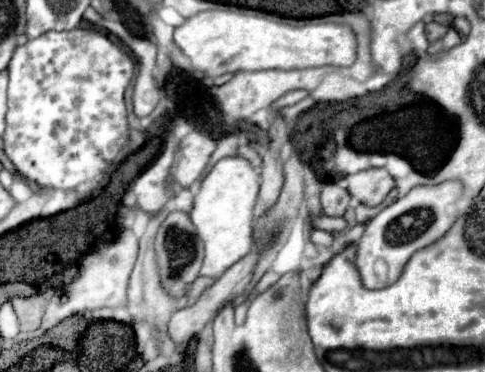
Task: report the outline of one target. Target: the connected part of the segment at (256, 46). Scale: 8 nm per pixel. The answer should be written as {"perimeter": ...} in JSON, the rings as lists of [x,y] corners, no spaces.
{"perimeter":[[[203,11],[189,17],[183,25],[175,29],[175,43],[191,59],[201,77],[217,77],[235,71],[259,71],[259,69],[307,69],[321,65],[347,67],[357,59],[357,37],[349,25],[341,23],[321,23],[293,27],[285,23],[275,23],[263,17],[251,17],[237,11]]]}

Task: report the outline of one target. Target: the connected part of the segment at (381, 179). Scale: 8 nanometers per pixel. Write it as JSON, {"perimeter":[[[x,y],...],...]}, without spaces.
{"perimeter":[[[367,169],[347,177],[347,191],[367,207],[379,205],[393,189],[395,179],[387,169]]]}

